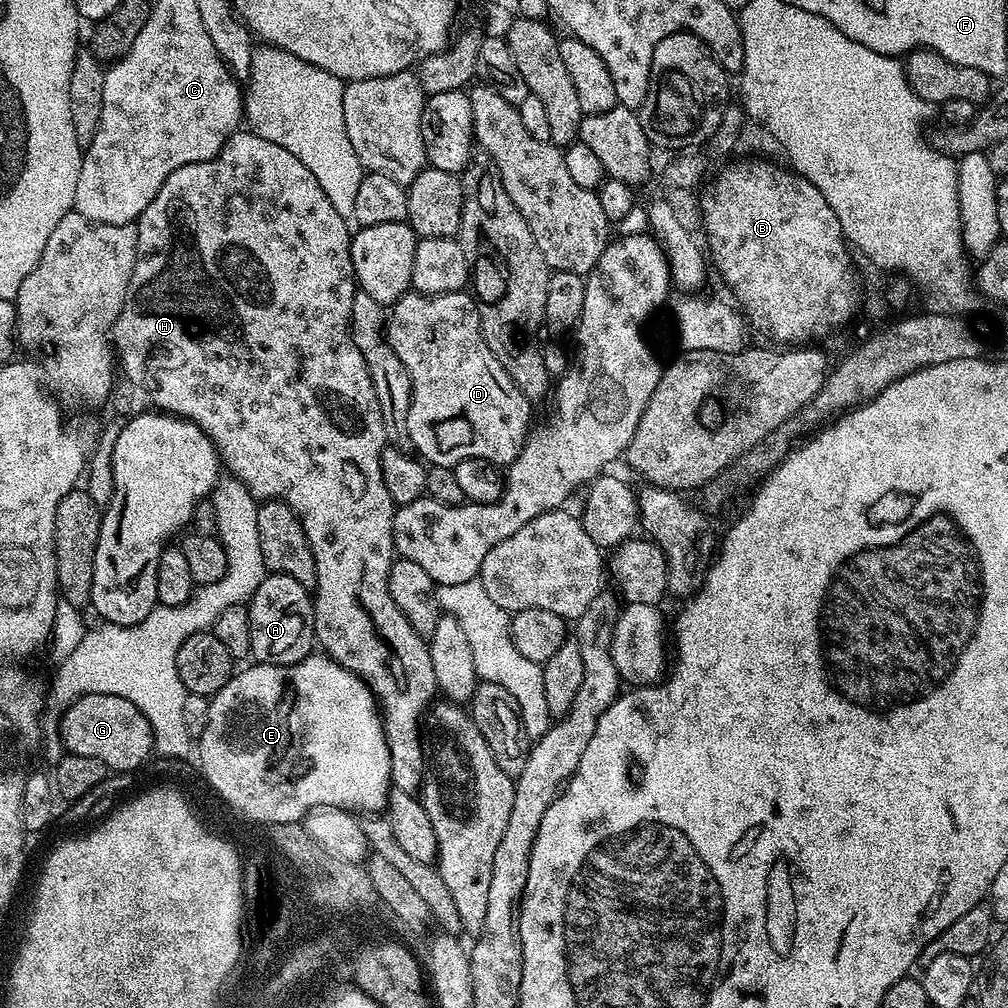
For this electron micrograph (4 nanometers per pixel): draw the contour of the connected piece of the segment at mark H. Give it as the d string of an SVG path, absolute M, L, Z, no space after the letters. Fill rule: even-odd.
M238 130L214 158L174 170L174 174L162 182L162 190L154 194L154 202L150 202L139 220L135 221L138 230L136 265L126 290L126 302L110 336L118 353L119 367L120 364L124 367L129 382L152 403L149 405L153 409L193 420L212 440L212 445L220 453L223 467L227 471L229 468L232 471L229 473L246 485L257 501L281 500L294 509L302 522L316 563L316 644L324 647L321 649L346 670L361 676L368 684L368 689L376 695L390 750L392 788L416 794L421 791L426 767L426 744L423 739L420 741L422 721L430 705L437 699L438 689L425 637L416 633L414 626L410 626L406 620L406 614L402 614L402 610L394 604L394 598L390 598L388 575L396 550L392 533L396 508L386 491L386 482L382 482L380 455L386 446L386 437L378 394L374 390L366 362L358 346L354 346L350 331L354 294L358 291L358 285L350 258L352 232L348 224L346 217L334 210L334 202L326 198L326 190L322 190L318 178L314 178L314 174L306 170L306 166L302 166L302 162L298 162L290 150L278 146L278 142L262 138L257 132Z

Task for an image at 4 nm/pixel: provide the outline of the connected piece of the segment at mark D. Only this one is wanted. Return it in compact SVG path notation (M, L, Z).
M415 290L405 292L387 313L386 335L388 345L402 358L402 366L406 366L412 383L410 414L406 414L408 444L429 465L451 468L466 458L486 458L497 466L516 461L533 423L533 405L484 340L475 299L467 291L443 292L437 296Z

